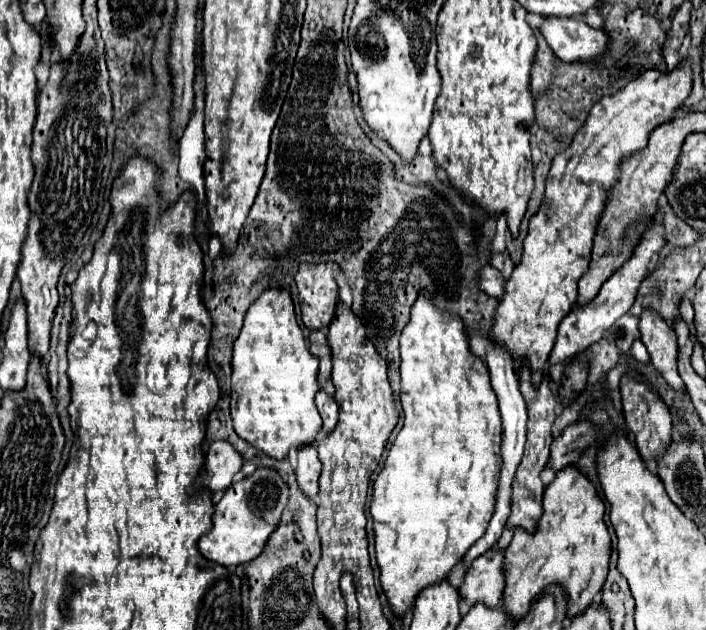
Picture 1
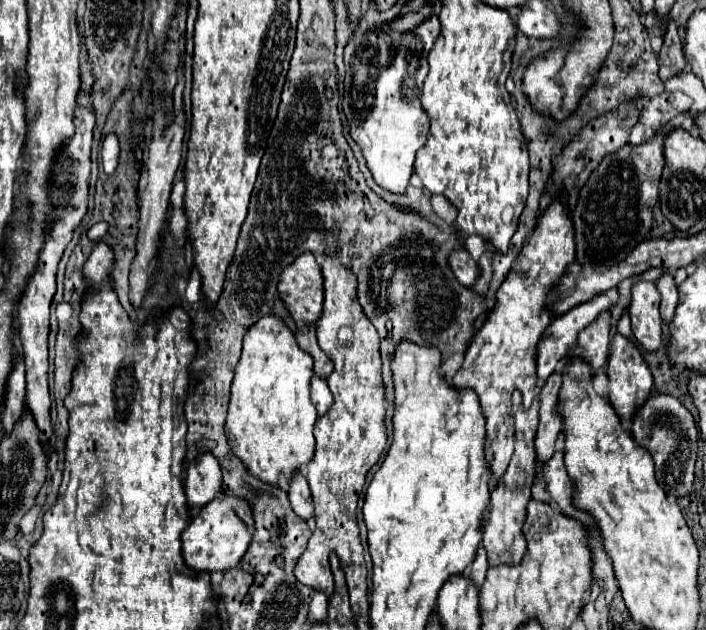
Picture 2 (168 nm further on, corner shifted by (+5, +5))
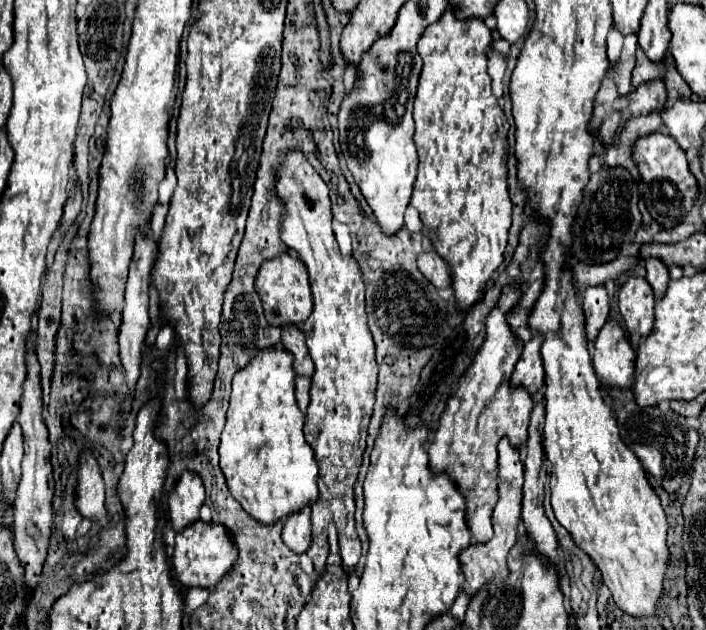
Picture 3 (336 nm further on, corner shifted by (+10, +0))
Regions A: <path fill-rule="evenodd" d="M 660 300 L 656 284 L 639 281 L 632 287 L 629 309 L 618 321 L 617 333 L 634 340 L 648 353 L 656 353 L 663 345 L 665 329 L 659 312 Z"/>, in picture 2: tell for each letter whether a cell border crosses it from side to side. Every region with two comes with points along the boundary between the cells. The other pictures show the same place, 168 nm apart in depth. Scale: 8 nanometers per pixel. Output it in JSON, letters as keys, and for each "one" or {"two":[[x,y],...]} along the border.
{"A":{"two":[[628,311],[631,333],[634,339]]}}

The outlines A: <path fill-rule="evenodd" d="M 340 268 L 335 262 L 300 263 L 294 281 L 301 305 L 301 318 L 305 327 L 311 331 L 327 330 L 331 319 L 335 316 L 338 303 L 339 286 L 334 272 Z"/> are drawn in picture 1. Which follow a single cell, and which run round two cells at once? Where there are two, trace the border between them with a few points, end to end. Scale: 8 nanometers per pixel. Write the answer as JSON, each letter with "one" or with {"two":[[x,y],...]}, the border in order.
{"A":"one"}

